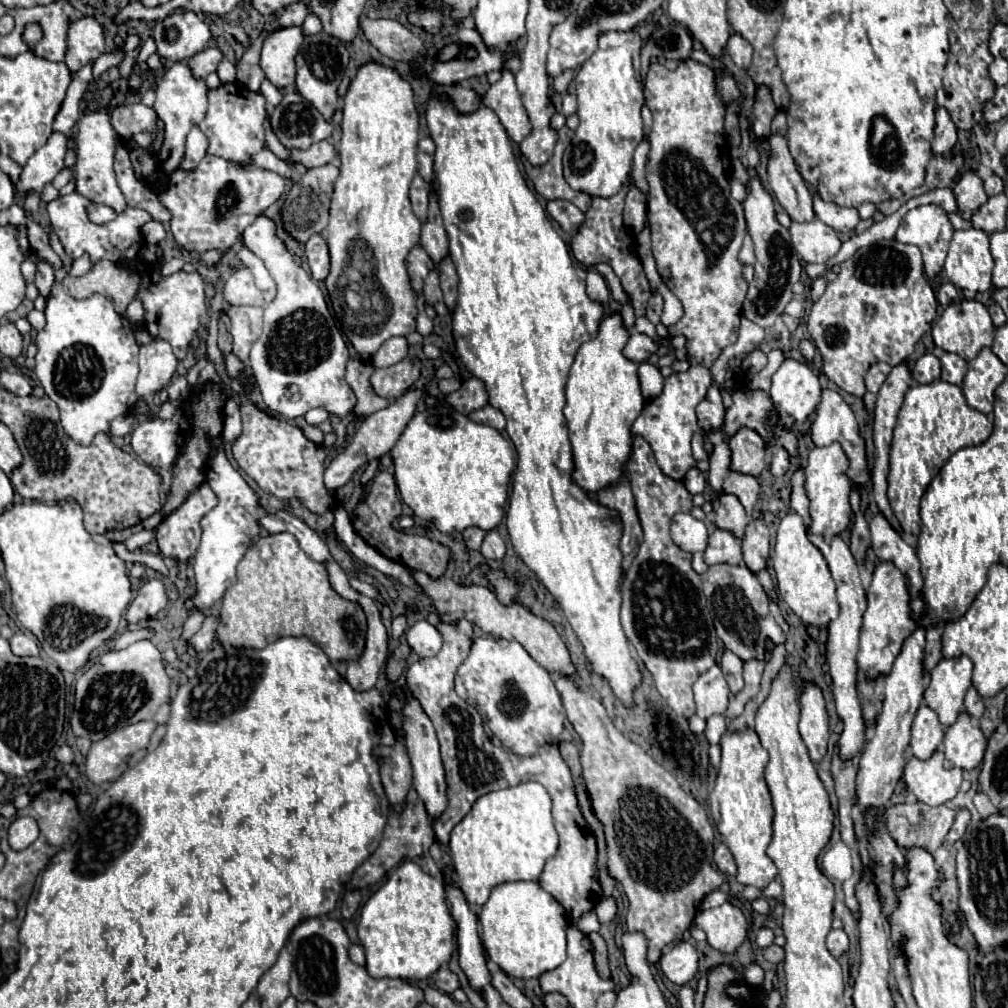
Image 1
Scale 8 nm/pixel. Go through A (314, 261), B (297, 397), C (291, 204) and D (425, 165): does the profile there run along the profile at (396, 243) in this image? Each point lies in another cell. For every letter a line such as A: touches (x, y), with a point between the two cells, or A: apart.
A: touches (328, 255)
B: touches (339, 327)
C: touches (330, 199)
D: touches (417, 161)

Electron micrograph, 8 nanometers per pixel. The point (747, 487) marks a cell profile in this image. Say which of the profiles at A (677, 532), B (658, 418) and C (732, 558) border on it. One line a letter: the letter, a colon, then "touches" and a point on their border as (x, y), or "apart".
A: apart
B: apart
C: apart

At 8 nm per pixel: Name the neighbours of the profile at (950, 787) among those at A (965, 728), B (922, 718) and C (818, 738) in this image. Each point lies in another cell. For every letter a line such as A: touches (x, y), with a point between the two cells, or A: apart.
A: touches (952, 766)
B: touches (926, 759)
C: apart

